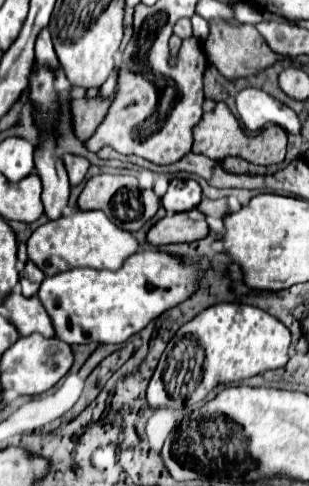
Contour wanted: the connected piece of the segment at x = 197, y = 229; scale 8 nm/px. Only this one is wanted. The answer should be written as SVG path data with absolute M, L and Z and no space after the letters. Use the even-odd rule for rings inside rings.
M190 209L184 213L166 215L160 221L156 221L146 239L154 247L170 245L170 243L190 243L196 239L202 239L208 233L208 225L204 221L204 215L198 209Z

